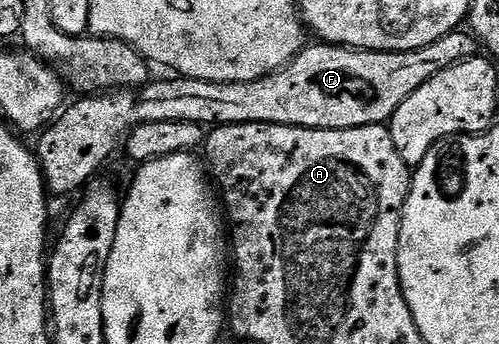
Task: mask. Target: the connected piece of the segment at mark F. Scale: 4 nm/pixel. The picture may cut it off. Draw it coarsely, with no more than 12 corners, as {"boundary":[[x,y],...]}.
{"boundary":[[307,44],[247,82],[174,76],[79,97],[37,135],[74,194],[140,124],[381,126],[479,53]]}

